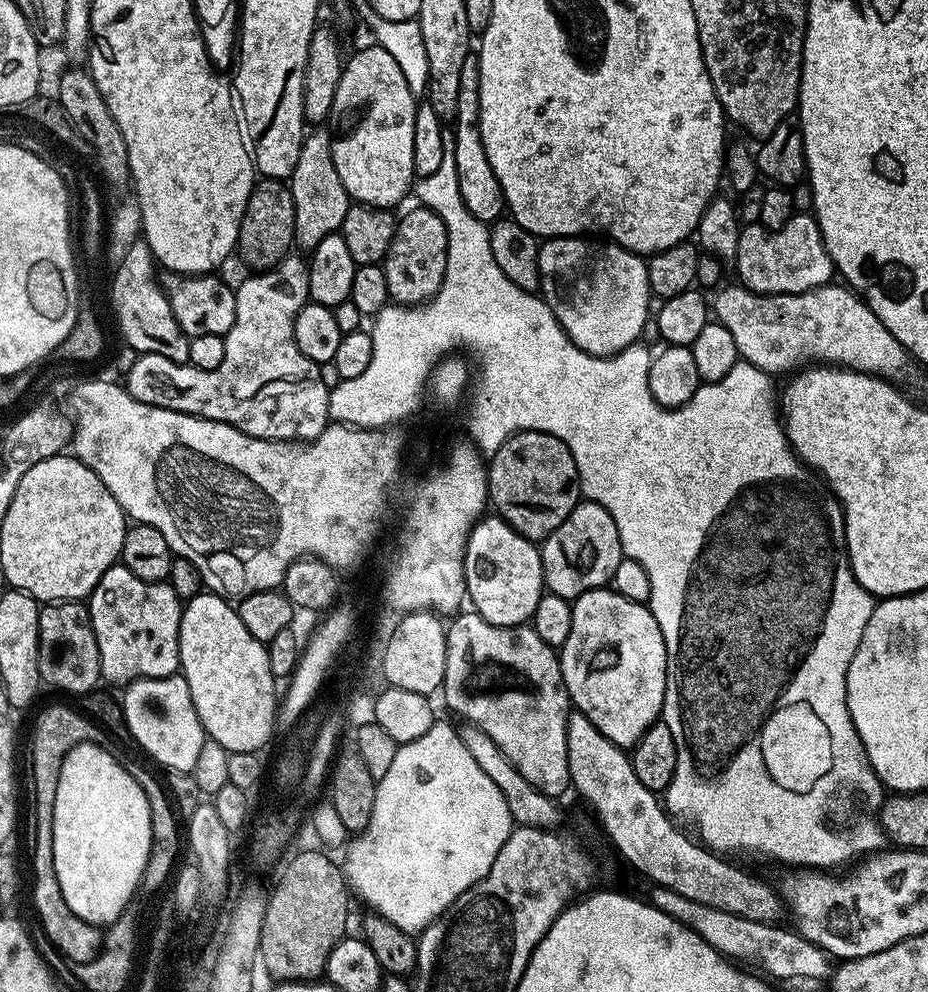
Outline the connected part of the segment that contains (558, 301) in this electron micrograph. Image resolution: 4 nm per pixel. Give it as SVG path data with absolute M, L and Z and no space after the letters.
M557 236L548 238L540 245L540 257L538 266L540 267L540 292L542 299L550 306L550 310L556 316L556 320L564 327L564 333L575 342L583 352L589 352L592 356L611 356L613 352L621 352L623 348L630 344L637 343L640 331L644 328L644 323L649 323L650 308L648 312L648 300L650 301L650 289L648 287L648 265L637 253L628 251L627 248L621 248L618 244L611 242L596 242L600 244L591 244L591 239L577 238L574 236Z

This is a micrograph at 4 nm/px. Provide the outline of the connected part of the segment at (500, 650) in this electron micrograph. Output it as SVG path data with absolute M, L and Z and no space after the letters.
M475 610L467 611L461 611L455 617L457 620L446 628L448 649L442 697L452 711L465 716L469 725L479 728L491 738L494 746L498 746L504 757L520 771L522 778L529 780L547 796L559 797L559 792L569 791L570 788L566 750L570 701L557 649L542 642L542 638L538 638L530 626L494 626L482 619Z

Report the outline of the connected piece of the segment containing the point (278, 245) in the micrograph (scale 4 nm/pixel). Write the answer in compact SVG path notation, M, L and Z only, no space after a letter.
M261 179L252 187L246 202L244 217L240 223L238 248L253 269L267 270L280 263L293 251L296 240L294 222L294 198L291 187L283 180Z

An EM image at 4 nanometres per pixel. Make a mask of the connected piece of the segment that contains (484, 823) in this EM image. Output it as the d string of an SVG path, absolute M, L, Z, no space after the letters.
M436 722L420 738L414 738L413 741L408 741L397 747L394 754L394 763L391 764L390 770L386 770L386 778L379 780L376 786L372 823L366 829L366 836L369 836L372 841L369 844L356 844L353 846L352 872L356 875L356 884L360 887L361 894L372 903L371 907L373 909L376 909L380 915L385 916L387 920L394 922L402 931L419 934L433 920L443 916L444 911L466 889L473 888L488 873L490 866L494 866L494 858L498 858L498 850L502 850L502 846L512 835L513 831L514 821L510 810L506 806L506 798L502 794L502 790L498 790L498 786L494 786L494 782L490 782L490 778L486 778L485 772L482 771L482 766L478 766L478 762L474 762L473 756L470 755L470 750L466 750L463 735L459 731L456 733L448 724Z

